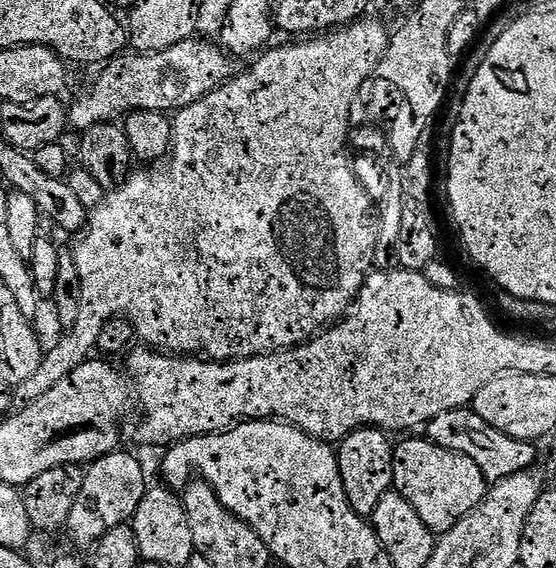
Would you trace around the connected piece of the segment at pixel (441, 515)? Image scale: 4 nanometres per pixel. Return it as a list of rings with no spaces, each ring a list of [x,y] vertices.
[[[427,438],[420,439],[396,441],[392,487],[423,518],[430,532],[450,532],[485,497],[487,481],[471,458],[432,444]]]

